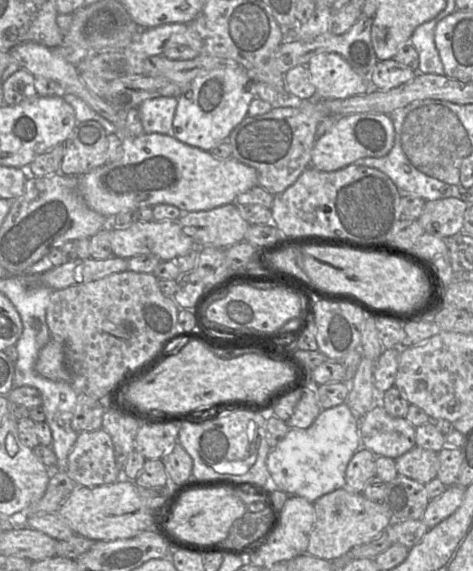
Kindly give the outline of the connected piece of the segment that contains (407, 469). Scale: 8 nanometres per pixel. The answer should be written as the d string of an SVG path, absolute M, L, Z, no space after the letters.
M415 446L413 449L395 459L396 469L400 475L427 484L437 478L439 470L438 453Z

